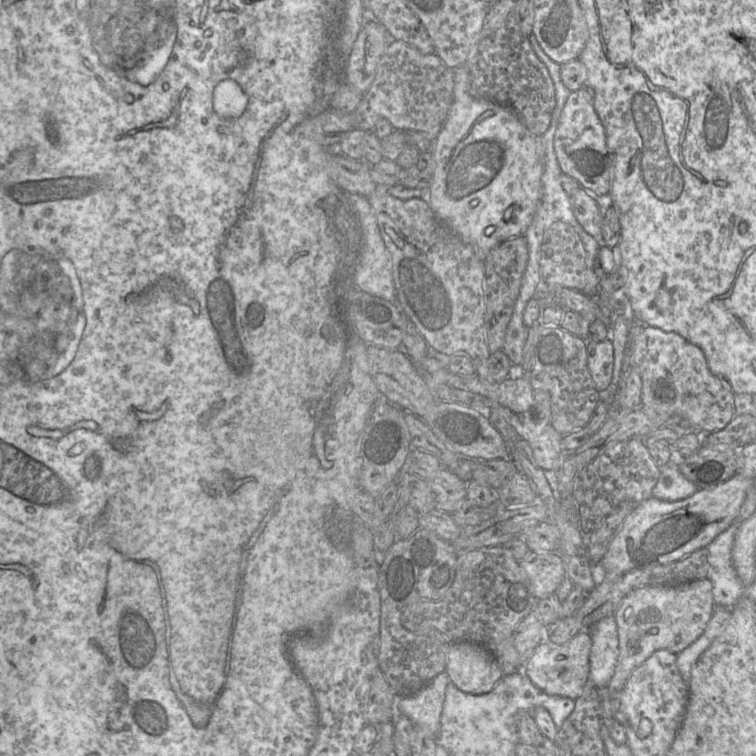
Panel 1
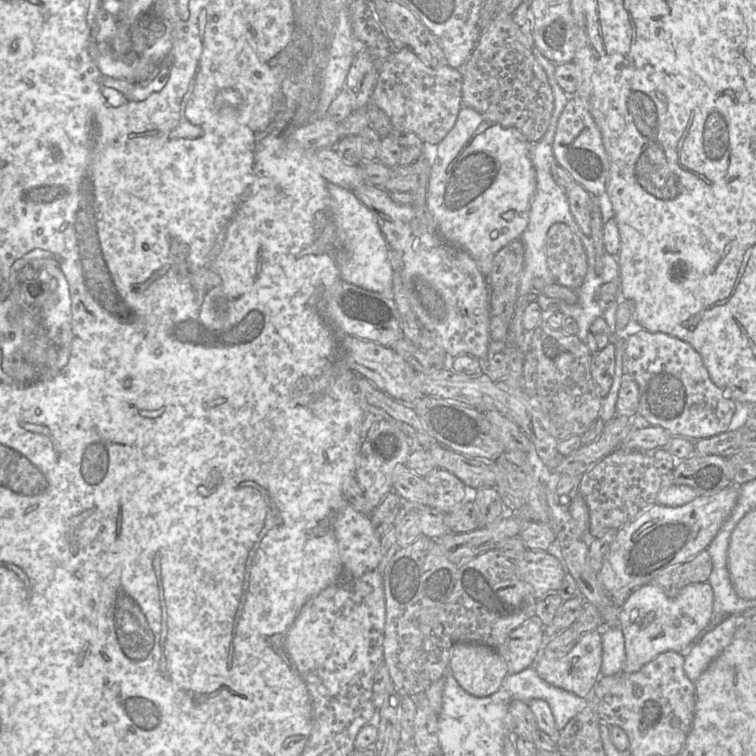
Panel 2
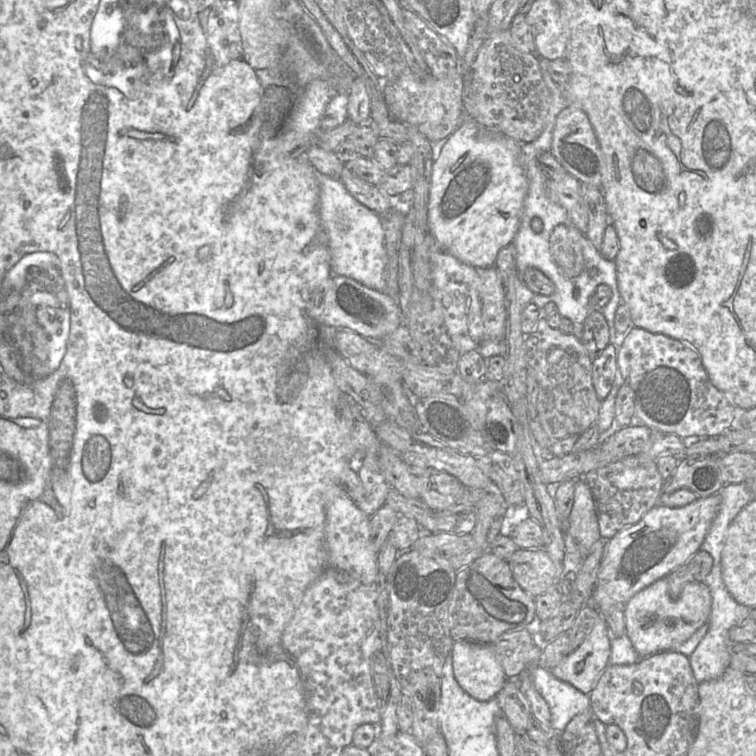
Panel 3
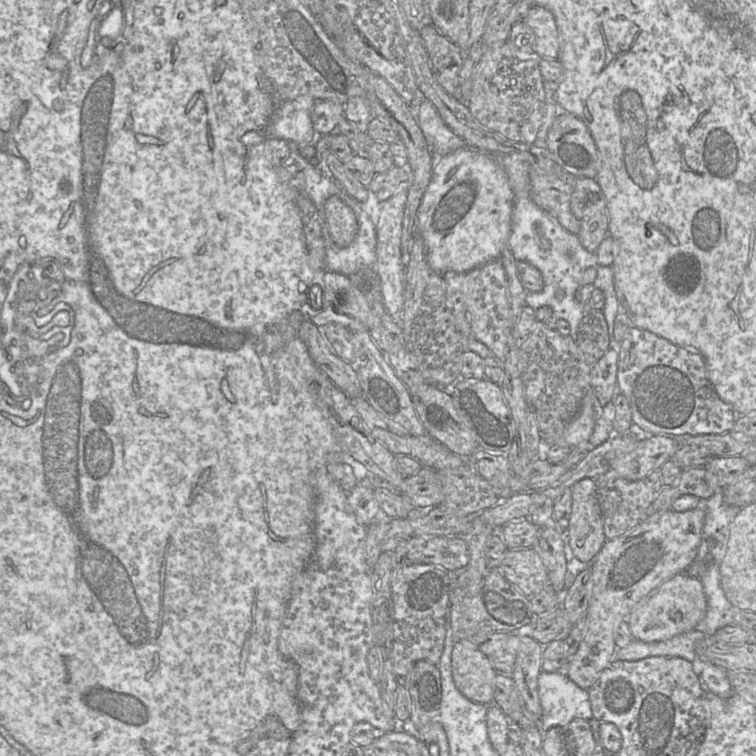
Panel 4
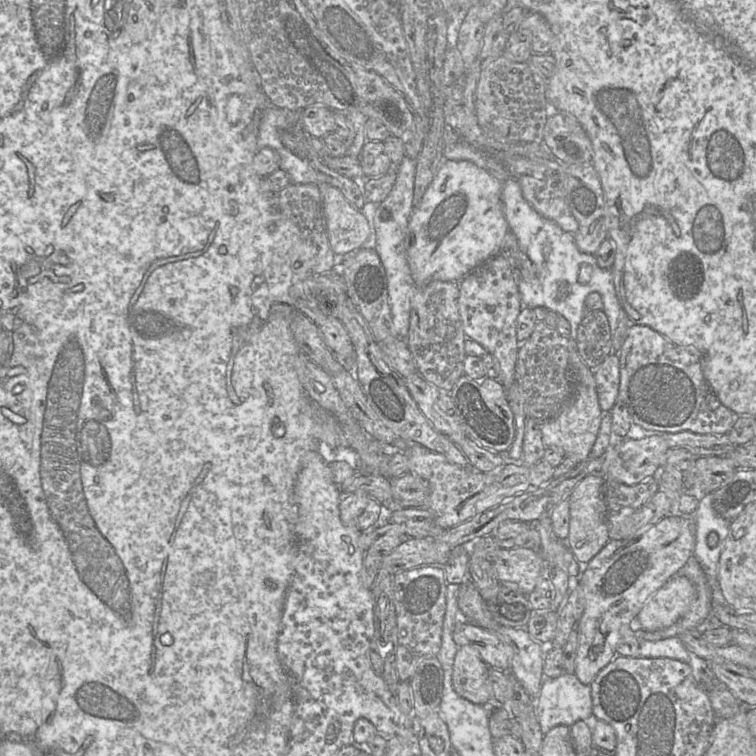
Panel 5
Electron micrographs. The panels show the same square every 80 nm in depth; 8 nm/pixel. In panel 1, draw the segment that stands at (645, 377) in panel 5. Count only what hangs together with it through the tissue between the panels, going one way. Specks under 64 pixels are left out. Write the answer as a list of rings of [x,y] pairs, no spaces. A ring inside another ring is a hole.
[[[632,324],[629,332],[629,367],[635,368],[641,375],[642,409],[658,425],[658,427],[663,427],[663,424],[668,421],[671,416],[679,415],[683,418],[690,429],[698,433],[709,434],[723,429],[735,416],[735,393],[730,385],[711,370],[703,350],[677,332],[666,331],[655,326]]]

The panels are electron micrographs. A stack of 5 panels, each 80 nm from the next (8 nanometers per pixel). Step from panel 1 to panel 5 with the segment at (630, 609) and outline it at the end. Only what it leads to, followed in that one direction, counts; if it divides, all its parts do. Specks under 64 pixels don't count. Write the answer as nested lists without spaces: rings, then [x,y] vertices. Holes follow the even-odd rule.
[[[673,576],[643,606],[635,620],[639,629],[652,632],[679,621],[696,598],[696,589],[684,576]]]

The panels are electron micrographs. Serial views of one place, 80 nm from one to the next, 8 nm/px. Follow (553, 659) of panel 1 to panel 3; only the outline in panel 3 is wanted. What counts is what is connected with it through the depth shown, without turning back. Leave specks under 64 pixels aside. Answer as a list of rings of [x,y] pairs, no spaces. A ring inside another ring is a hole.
[[[601,617],[578,648],[549,670],[559,680],[571,684],[582,693],[589,694],[600,674],[609,665],[610,653],[610,633]]]

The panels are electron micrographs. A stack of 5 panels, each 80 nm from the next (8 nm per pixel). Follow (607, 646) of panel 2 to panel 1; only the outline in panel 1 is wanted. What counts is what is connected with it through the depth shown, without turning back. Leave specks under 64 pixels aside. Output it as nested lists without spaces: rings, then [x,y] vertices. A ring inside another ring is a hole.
[[[613,615],[607,616],[589,628],[592,646],[589,656],[590,681],[604,689],[615,672],[619,656],[619,637]]]

